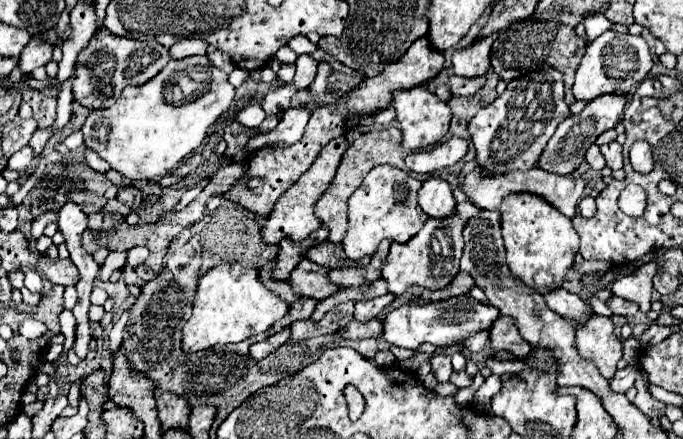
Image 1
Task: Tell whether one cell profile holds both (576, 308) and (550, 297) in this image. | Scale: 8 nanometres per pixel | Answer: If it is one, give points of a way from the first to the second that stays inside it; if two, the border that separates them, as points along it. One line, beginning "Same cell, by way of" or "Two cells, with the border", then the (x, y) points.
Same cell, by way of (569, 299)

